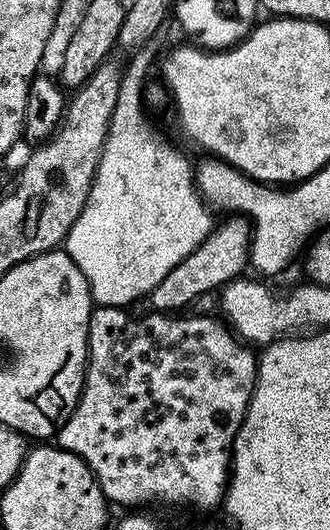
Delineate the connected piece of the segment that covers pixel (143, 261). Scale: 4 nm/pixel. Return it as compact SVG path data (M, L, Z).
M145 44L131 51L132 63L127 63L120 77L118 104L114 104L114 116L96 169L96 178L92 181L90 196L66 239L66 253L72 257L74 264L78 264L82 276L86 276L96 306L128 308L131 302L139 298L141 301L155 286L162 284L176 263L186 260L186 256L206 240L214 225L213 211L196 191L193 163L188 163L170 143L163 142L150 127L144 126L144 77L154 70L157 61L154 47Z

